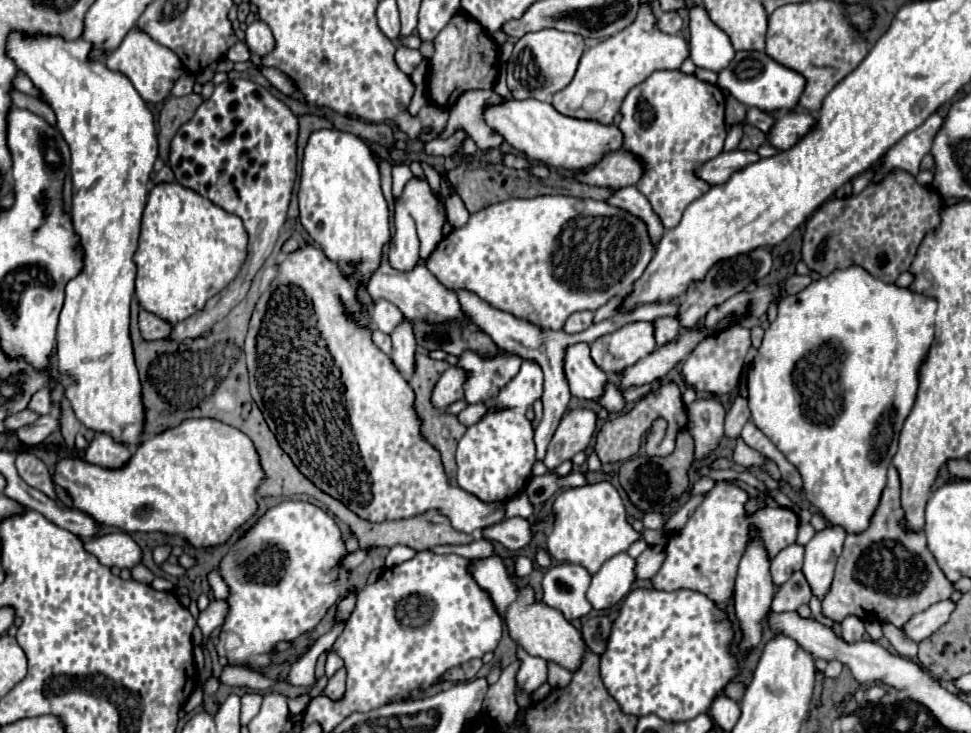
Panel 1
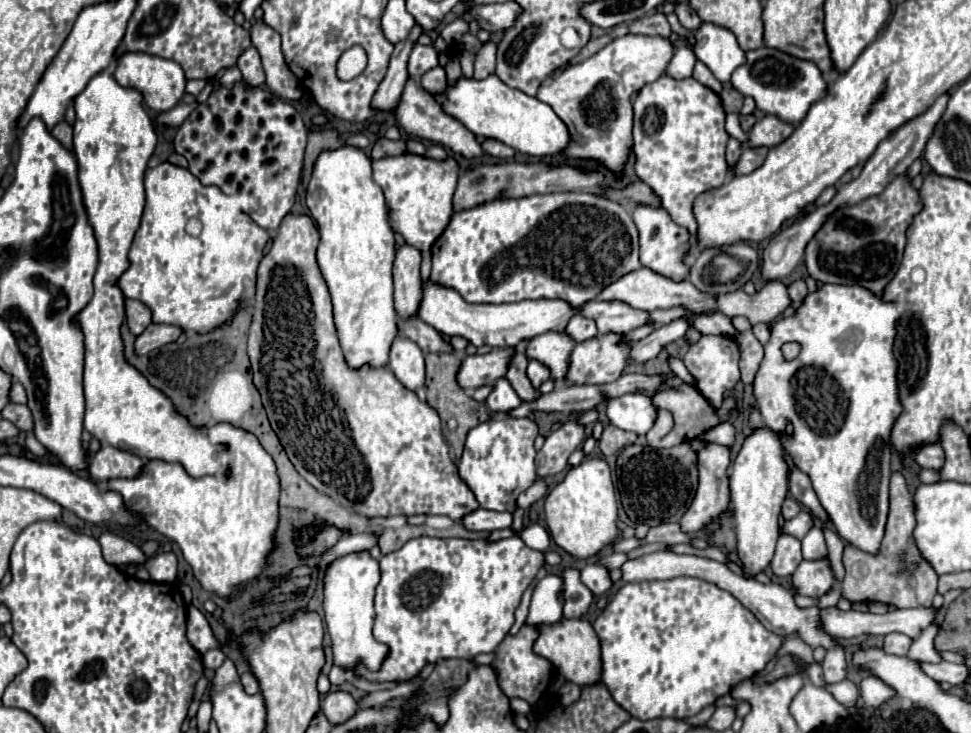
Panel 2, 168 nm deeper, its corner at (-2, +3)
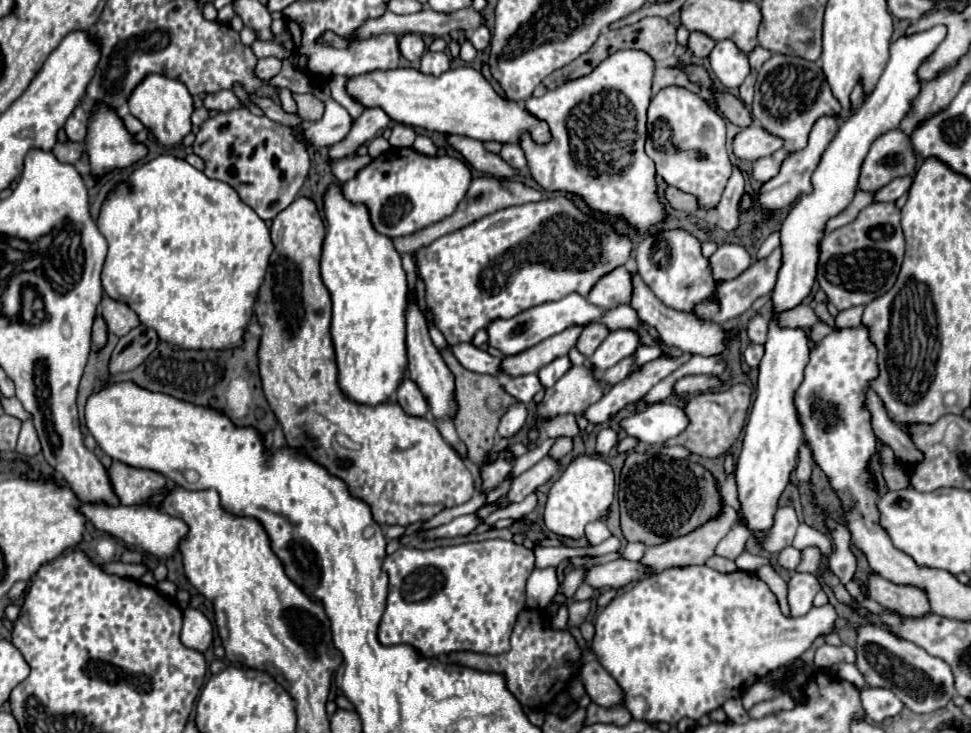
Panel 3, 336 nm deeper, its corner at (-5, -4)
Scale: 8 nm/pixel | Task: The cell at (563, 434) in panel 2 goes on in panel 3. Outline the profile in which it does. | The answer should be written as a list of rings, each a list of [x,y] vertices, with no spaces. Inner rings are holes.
[[[545,456],[541,462],[537,462],[533,468],[529,468],[527,472],[523,472],[521,476],[517,476],[513,482],[511,482],[511,488],[507,494],[503,494],[497,502],[491,502],[491,504],[485,504],[481,506],[475,514],[477,518],[485,520],[491,512],[495,512],[497,508],[503,508],[503,506],[509,506],[513,502],[521,502],[527,494],[535,492],[535,488],[539,488],[541,484],[545,484],[553,474],[557,472],[557,462],[549,456]]]

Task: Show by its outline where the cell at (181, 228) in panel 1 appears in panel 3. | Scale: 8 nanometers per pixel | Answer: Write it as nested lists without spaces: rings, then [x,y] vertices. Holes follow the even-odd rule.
[[[161,154],[137,168],[133,168],[129,172],[129,176],[125,180],[121,180],[105,198],[99,218],[97,218],[97,226],[101,230],[101,234],[105,236],[107,244],[109,244],[109,254],[103,266],[103,290],[107,292],[107,296],[111,296],[117,302],[125,302],[141,320],[141,324],[145,324],[147,328],[153,328],[159,336],[159,340],[175,344],[179,348],[185,350],[231,350],[243,344],[243,334],[253,318],[253,304],[257,300],[259,294],[259,286],[263,282],[267,264],[269,264],[269,256],[273,252],[273,242],[269,236],[269,228],[267,224],[253,212],[253,208],[249,208],[237,194],[237,190],[221,180],[215,178],[207,178],[201,170],[193,168],[187,160],[183,158],[175,158],[171,154]]]

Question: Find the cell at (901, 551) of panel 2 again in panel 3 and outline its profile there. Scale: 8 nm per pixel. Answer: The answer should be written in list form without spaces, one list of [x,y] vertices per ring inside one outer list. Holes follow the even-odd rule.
[[[877,574],[869,578],[869,598],[877,600],[883,608],[895,610],[905,616],[923,616],[925,612],[929,612],[929,600],[925,592],[913,586],[893,584]]]

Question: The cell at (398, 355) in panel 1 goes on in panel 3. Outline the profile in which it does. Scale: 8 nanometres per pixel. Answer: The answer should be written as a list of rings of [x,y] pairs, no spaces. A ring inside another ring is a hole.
[[[405,378],[397,388],[397,402],[409,416],[425,416],[429,406],[425,404],[425,396],[421,396],[421,390],[417,384],[413,384],[409,378]]]

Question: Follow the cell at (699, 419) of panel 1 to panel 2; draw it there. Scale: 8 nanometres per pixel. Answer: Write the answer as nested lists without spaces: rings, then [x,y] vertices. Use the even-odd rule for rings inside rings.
[[[704,443],[704,447],[698,451],[698,491],[684,513],[680,525],[684,533],[696,533],[700,531],[706,523],[714,521],[730,503],[730,489],[728,489],[728,475],[726,469],[730,465],[730,447],[718,445],[718,443]]]

